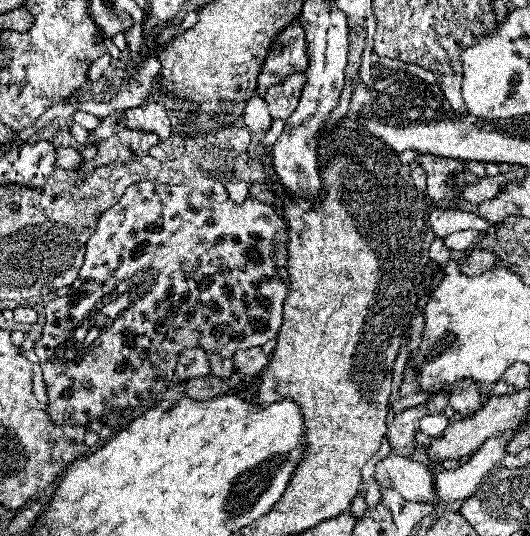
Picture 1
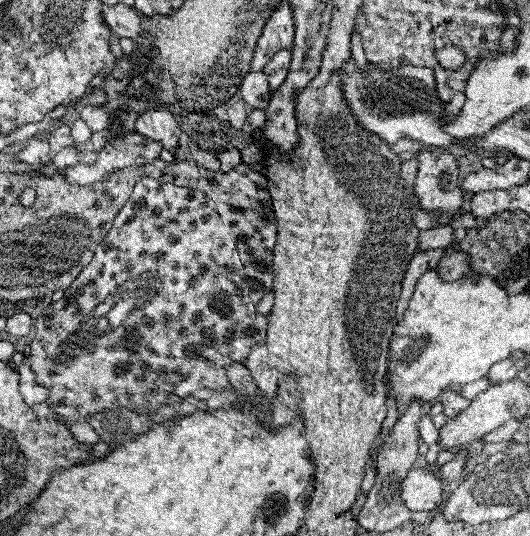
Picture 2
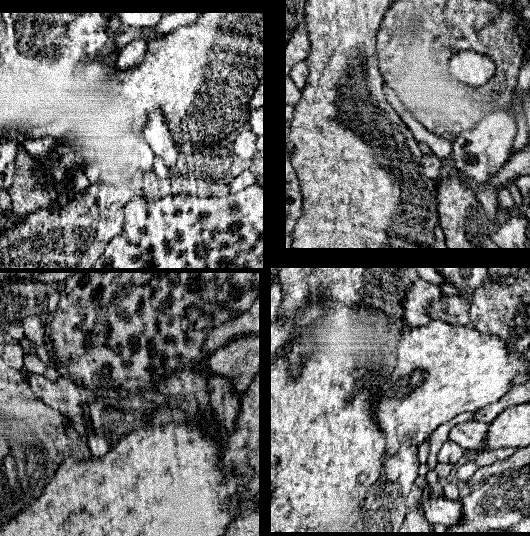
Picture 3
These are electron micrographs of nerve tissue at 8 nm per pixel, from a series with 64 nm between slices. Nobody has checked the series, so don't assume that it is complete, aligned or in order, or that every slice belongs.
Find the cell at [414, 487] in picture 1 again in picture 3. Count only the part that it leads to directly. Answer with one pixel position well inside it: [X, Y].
[439, 511]

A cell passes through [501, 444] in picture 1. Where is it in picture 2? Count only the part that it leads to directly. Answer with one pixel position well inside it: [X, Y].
[452, 471]

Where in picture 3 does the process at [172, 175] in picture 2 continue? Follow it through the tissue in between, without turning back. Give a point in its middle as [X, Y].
[56, 250]

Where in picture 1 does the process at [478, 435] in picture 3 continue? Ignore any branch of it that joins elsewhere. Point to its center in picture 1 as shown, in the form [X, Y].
[465, 398]

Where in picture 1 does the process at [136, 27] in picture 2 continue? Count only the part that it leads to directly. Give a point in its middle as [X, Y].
[110, 20]

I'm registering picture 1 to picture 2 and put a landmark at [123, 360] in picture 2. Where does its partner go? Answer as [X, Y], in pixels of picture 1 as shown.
[122, 353]

